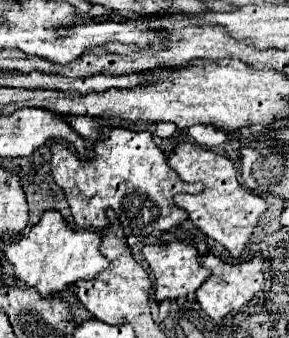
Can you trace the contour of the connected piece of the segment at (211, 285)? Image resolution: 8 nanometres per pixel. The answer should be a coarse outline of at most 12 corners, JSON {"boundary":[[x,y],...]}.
{"boundary":[[202,257],[212,271],[196,291],[220,321],[264,285],[260,257],[232,265]]}

